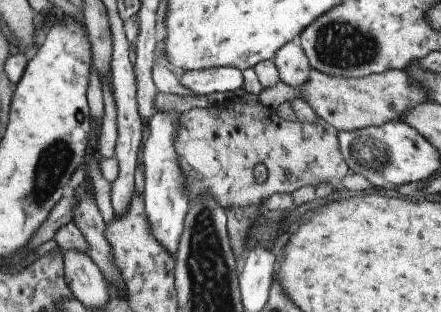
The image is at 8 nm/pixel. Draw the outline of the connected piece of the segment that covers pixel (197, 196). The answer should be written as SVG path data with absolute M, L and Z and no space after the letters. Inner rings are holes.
M229 99L223 104L214 104L212 107L206 107L206 109L192 109L191 111L186 111L181 113L181 122L179 123L179 129L174 137L174 148L176 151L176 156L178 157L178 164L181 175L185 180L185 195L188 196L189 203L196 202L200 200L203 196L208 195L211 199L216 201L216 204L223 208L224 211L228 211L232 207L251 207L260 206L272 197L276 193L289 193L292 194L297 189L304 187L305 185L312 185L315 188L319 183L328 182L333 186L333 191L344 188L343 179L348 173L349 168L343 161L339 142L337 141L337 134L339 133L334 127L331 127L328 123L318 118L317 124L306 124L299 121L284 121L276 114L276 109L272 107L264 107L260 102L250 102L250 103L236 103L235 99ZM259 163L263 163L266 168L268 168L268 179L265 183L259 185L256 183L253 171L254 167Z

